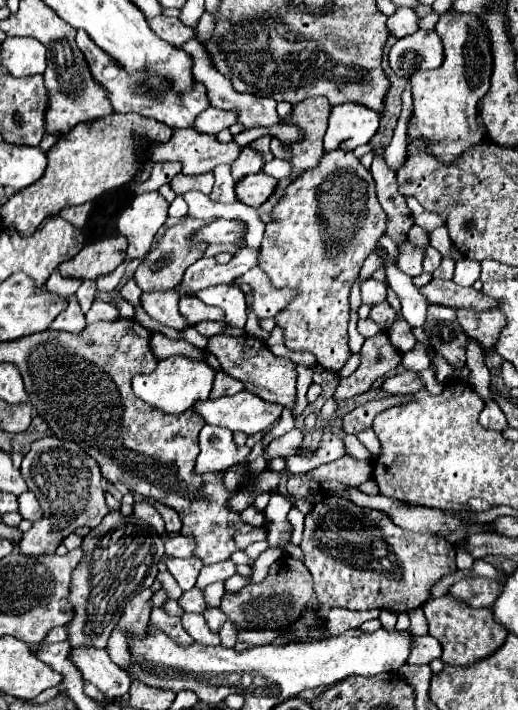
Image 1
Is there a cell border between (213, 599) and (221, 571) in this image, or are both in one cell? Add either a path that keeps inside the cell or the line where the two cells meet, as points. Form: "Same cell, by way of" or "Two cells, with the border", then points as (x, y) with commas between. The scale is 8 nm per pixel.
Two cells, with the border (204, 592), (204, 590), (211, 584), (214, 584), (216, 582), (224, 583)

